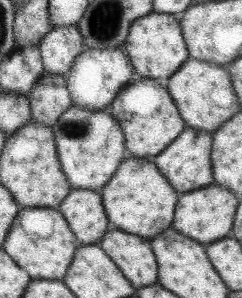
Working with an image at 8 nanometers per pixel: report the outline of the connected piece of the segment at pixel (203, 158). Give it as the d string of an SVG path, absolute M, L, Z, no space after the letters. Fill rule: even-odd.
M185 127L163 150L150 158L163 178L178 194L197 190L213 184L212 168L209 160L211 133Z

